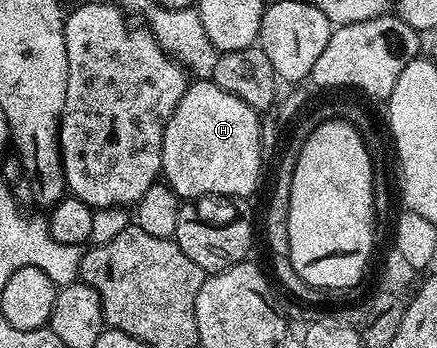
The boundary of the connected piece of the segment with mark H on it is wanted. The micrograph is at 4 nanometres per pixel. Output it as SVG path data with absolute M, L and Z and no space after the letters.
M198 78L187 87L184 98L180 98L180 102L176 106L176 110L172 114L172 118L166 127L164 134L164 150L162 151L162 176L165 183L180 198L213 198L215 196L240 196L243 198L253 197L253 192L258 188L258 175L262 172L264 159L261 156L259 113L252 106L248 106L248 102L244 102L240 98L236 98L236 94L228 94L220 86L216 86L213 79Z

